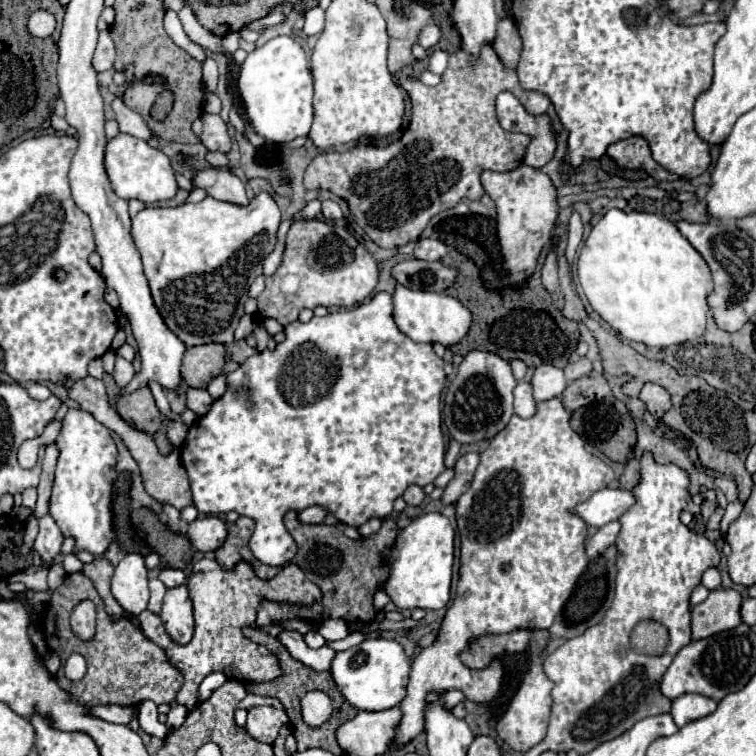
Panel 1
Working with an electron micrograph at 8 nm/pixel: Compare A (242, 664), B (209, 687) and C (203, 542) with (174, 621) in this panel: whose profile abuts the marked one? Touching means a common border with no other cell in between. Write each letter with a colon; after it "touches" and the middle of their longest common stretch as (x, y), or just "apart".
A: touches (193, 621)
B: apart
C: apart

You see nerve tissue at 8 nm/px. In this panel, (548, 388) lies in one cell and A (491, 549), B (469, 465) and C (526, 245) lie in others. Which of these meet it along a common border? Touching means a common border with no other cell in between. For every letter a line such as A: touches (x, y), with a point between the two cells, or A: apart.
A: touches (549, 399)
B: apart
C: apart

